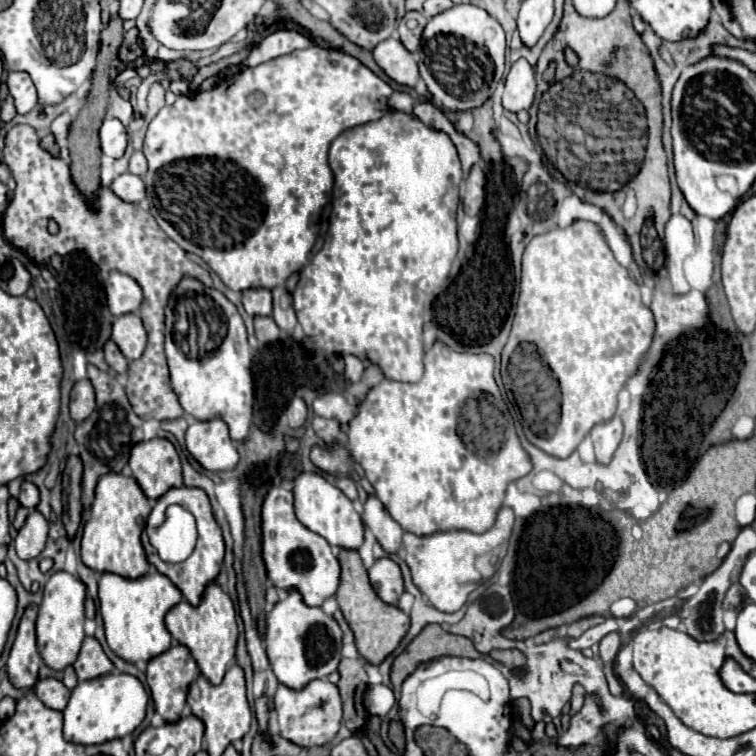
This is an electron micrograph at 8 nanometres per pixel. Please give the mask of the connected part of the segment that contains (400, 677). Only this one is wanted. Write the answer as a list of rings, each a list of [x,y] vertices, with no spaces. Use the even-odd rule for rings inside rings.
[[[427,625],[411,645],[393,661],[391,681],[395,687],[401,687],[405,677],[417,669],[419,663],[443,657],[443,655],[457,655],[457,657],[483,657],[467,637],[453,635],[445,631],[441,625]]]

